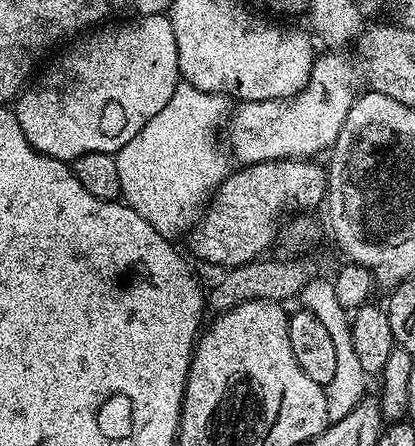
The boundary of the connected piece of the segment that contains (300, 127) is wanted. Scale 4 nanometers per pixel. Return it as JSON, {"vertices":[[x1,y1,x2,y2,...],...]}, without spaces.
{"vertices":[[326,51,323,57,321,54,312,67,309,83,295,97,241,102,233,110,228,121,231,145,229,148,232,150,233,160,242,165,255,165,269,161,314,159,319,156,317,153,325,154,333,149,336,139,340,135,340,127,344,127,344,119,348,119,348,111,360,96,360,88,358,89,358,81,360,85,359,66,357,69,342,53,345,52]]}

